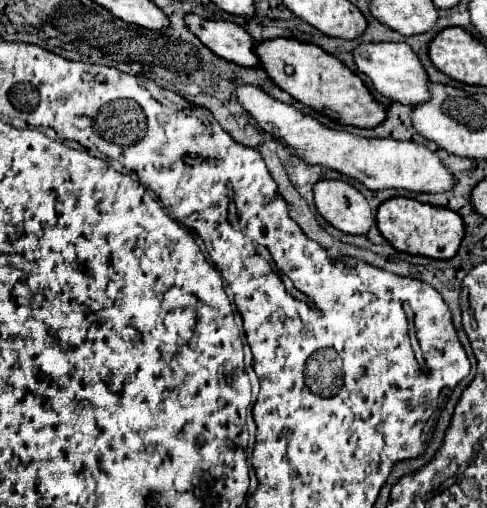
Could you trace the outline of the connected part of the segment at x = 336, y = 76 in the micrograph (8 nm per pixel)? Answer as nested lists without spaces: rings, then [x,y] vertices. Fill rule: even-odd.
[[[275,38],[261,42],[255,52],[259,54],[261,66],[271,80],[301,104],[311,106],[317,112],[331,110],[331,116],[335,116],[337,122],[357,128],[375,128],[383,124],[383,118],[387,118],[387,108],[373,98],[363,80],[323,48],[297,40]]]

